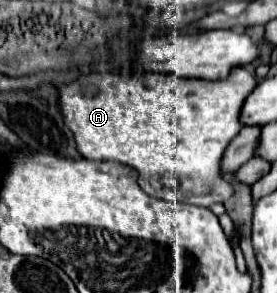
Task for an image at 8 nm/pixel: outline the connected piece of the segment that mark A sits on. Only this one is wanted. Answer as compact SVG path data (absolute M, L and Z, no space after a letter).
M239 67L227 79L183 79L175 75L147 73L121 76L113 73L91 73L61 87L61 111L67 127L75 133L79 153L93 161L119 161L139 171L139 185L145 193L181 201L197 207L225 203L235 195L231 181L223 177L223 155L233 137L245 127L241 123L241 107L249 93L257 87L257 79Z

